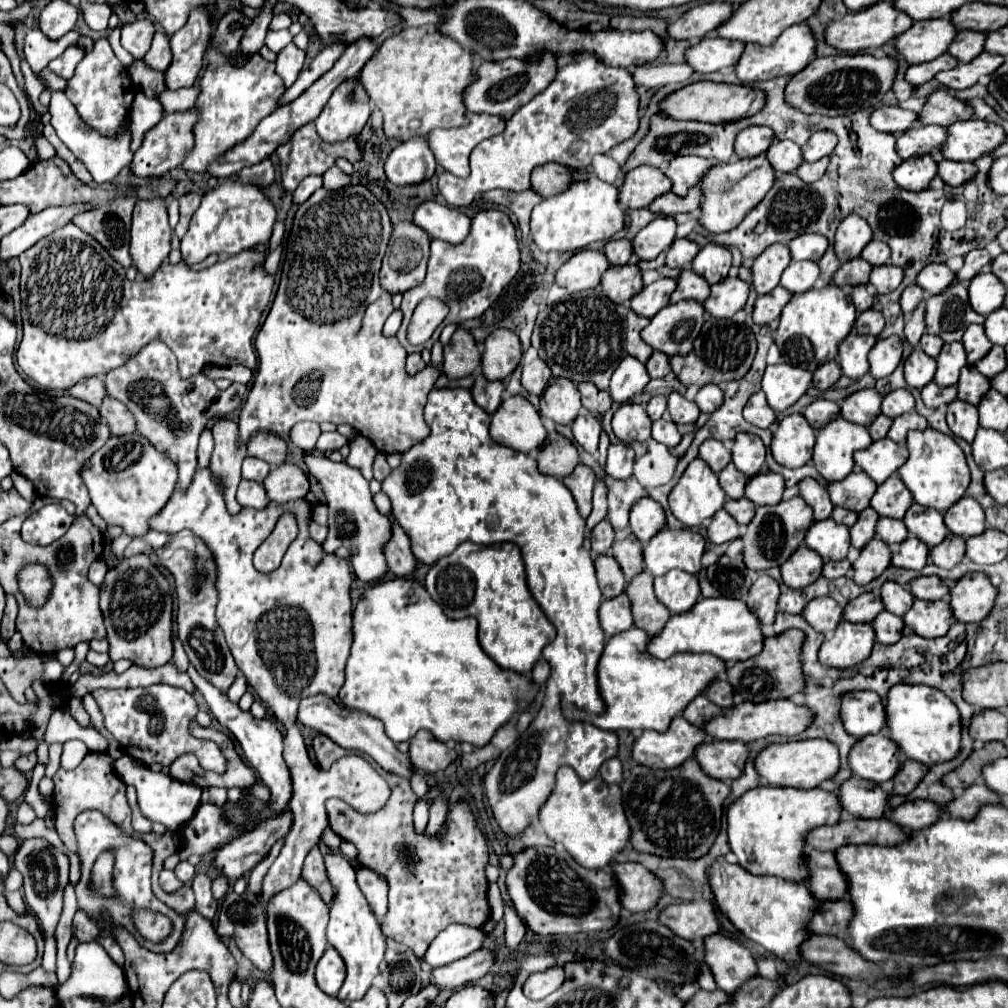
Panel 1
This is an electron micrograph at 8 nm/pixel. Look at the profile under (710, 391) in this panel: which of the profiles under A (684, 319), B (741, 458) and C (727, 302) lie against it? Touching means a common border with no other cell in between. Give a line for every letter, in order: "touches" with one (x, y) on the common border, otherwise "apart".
A: apart
B: apart
C: apart

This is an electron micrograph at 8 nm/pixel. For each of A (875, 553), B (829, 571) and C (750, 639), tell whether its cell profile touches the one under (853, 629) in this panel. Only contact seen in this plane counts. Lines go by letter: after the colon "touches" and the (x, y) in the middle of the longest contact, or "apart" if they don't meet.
A: apart
B: apart
C: apart

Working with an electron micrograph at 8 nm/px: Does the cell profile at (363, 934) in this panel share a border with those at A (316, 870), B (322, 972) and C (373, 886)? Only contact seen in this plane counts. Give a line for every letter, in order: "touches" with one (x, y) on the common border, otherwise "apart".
A: touches (328, 879)
B: touches (344, 965)
C: touches (365, 897)

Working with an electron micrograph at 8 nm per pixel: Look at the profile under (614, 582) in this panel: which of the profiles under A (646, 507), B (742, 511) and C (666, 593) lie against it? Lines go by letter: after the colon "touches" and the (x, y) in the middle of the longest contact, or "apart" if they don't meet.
A: apart
B: apart
C: apart

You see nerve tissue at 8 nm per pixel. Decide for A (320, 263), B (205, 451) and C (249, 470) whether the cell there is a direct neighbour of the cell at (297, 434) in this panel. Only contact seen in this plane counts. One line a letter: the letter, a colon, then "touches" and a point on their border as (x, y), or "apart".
A: touches (300, 422)
B: apart
C: apart

